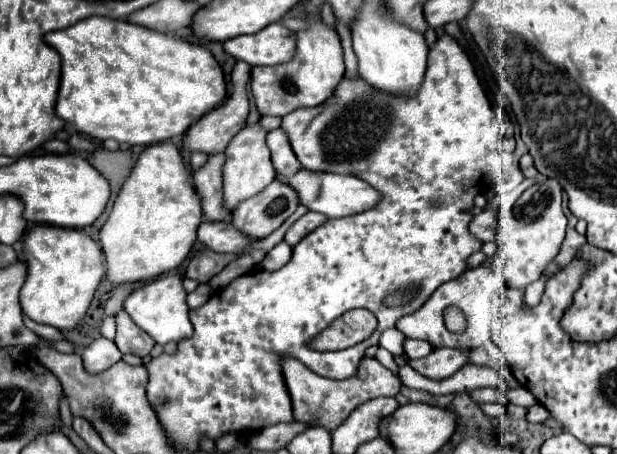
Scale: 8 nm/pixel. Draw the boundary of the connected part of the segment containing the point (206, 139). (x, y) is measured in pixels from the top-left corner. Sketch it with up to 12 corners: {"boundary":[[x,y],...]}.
{"boundary":[[249,64],[233,66],[231,96],[197,120],[183,138],[187,152],[225,152],[245,124]]}

